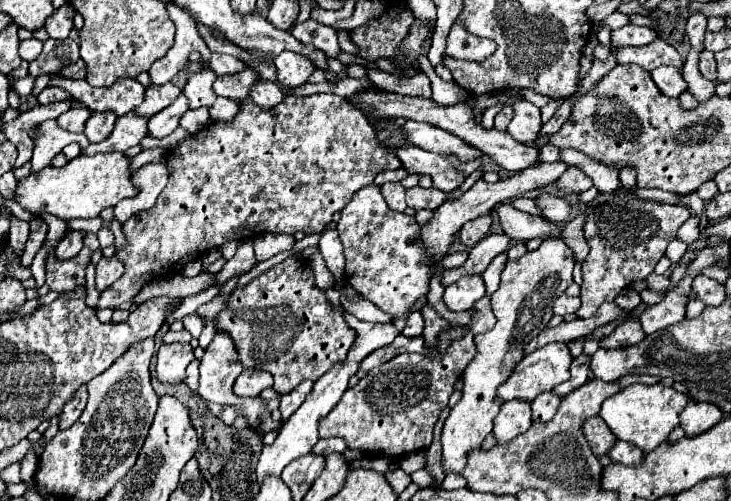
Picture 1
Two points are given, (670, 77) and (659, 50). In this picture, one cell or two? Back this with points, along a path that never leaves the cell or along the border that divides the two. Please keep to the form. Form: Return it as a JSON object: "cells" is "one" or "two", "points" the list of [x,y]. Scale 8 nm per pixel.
{"cells":"two","points":[[651,72],[654,69],[661,67],[662,65],[674,66],[682,70]]}

